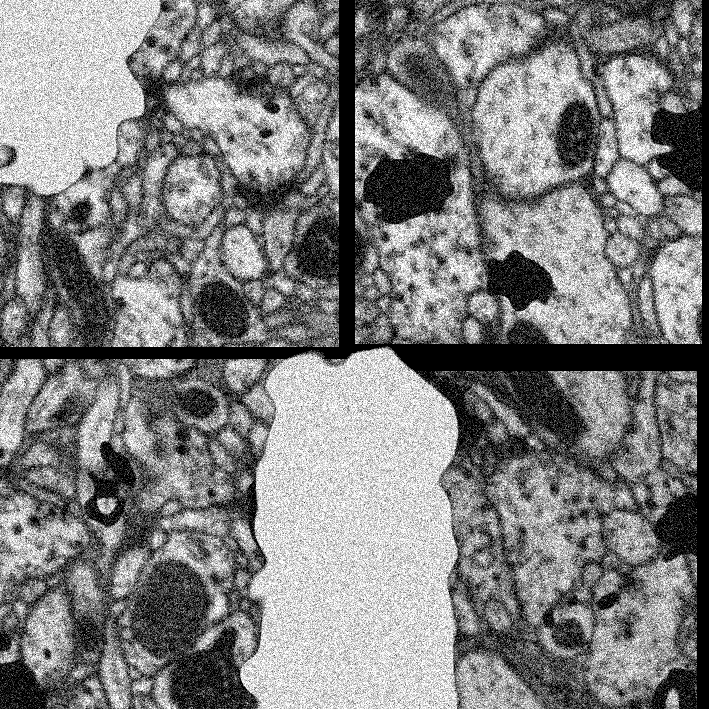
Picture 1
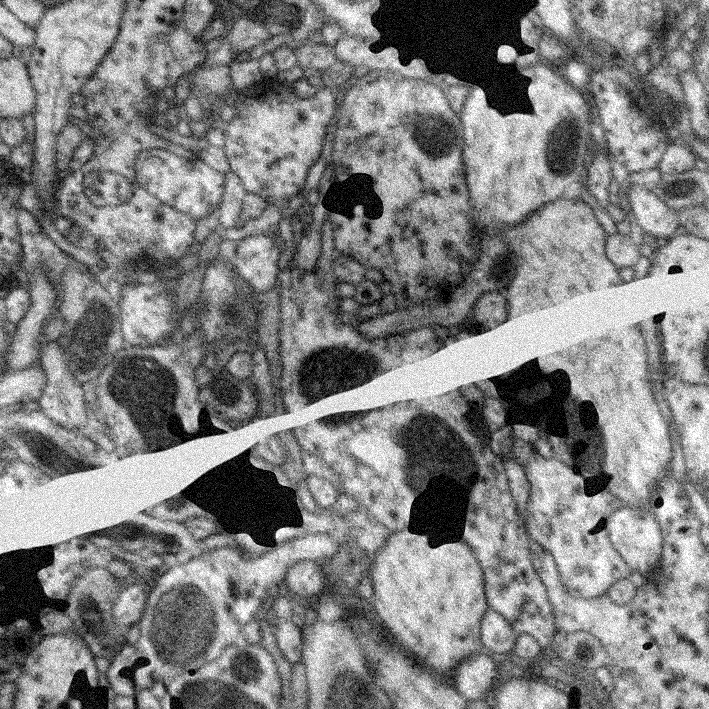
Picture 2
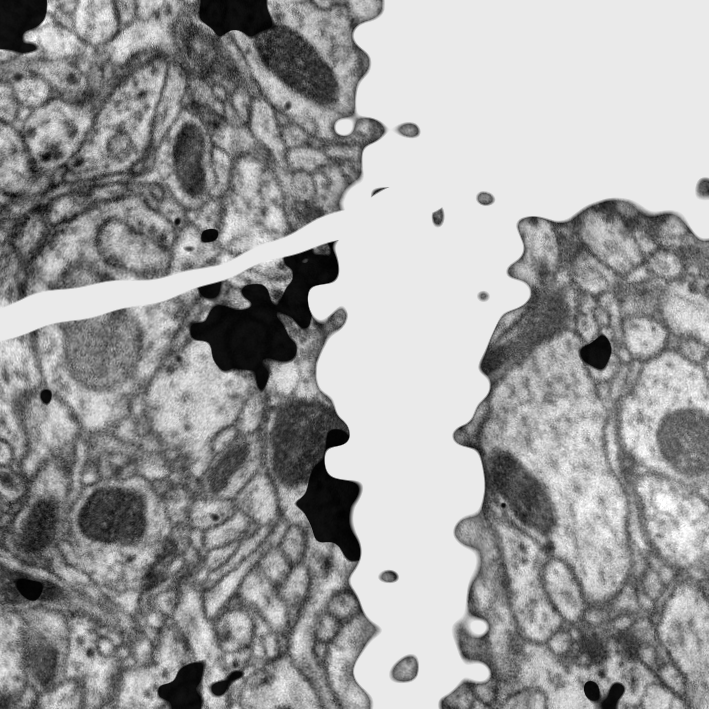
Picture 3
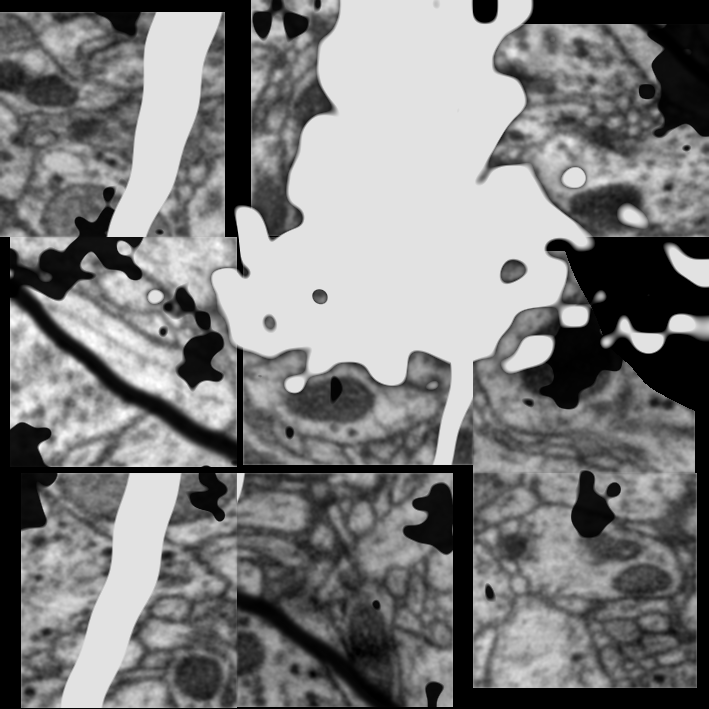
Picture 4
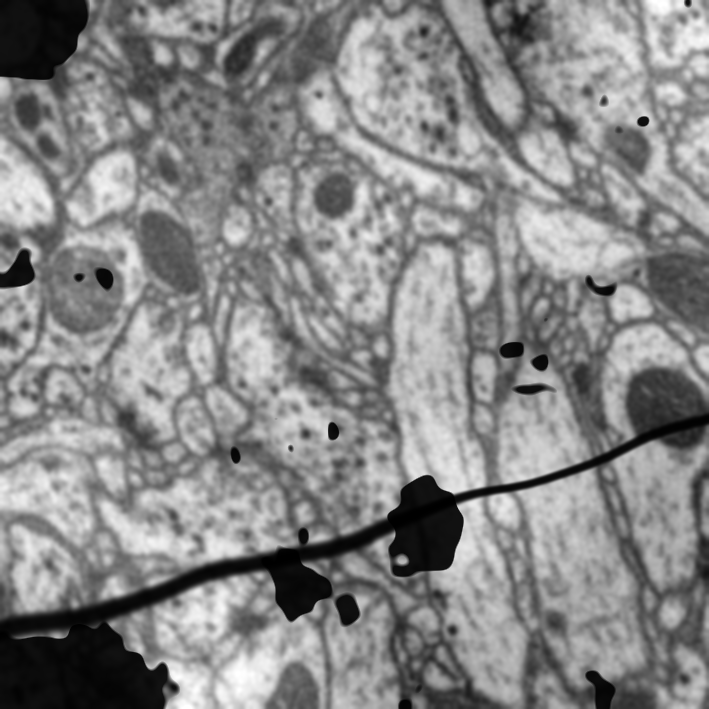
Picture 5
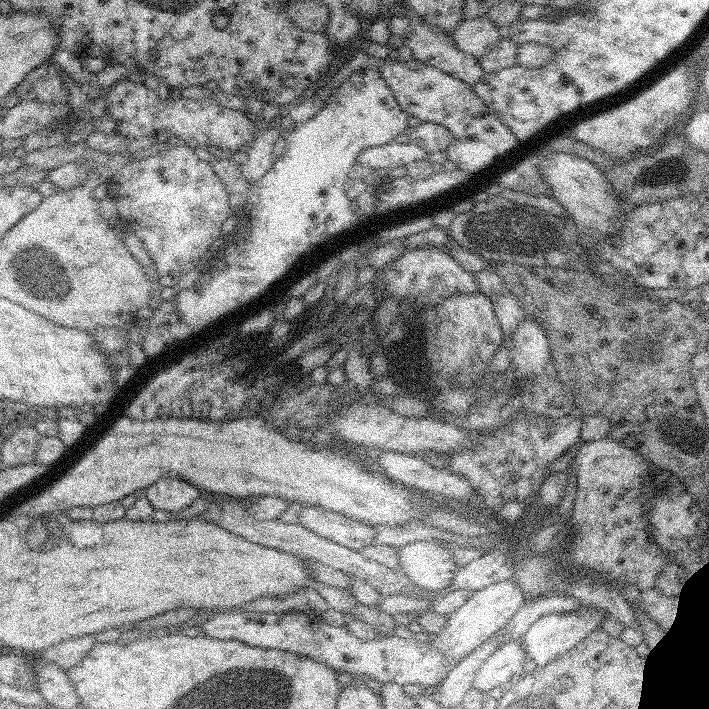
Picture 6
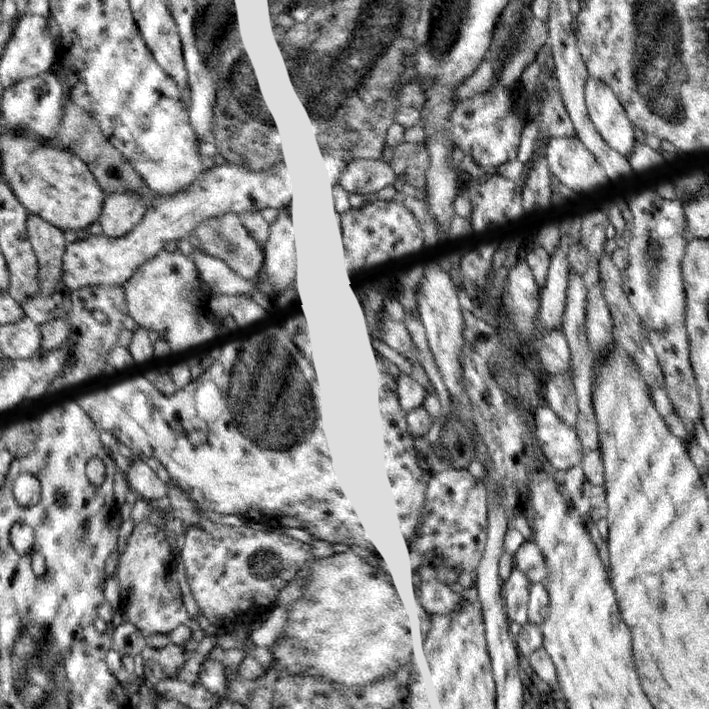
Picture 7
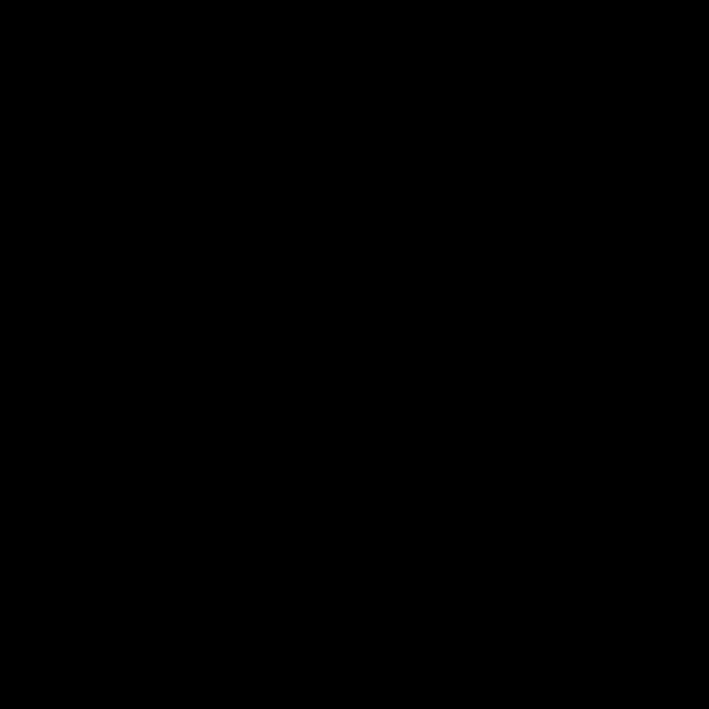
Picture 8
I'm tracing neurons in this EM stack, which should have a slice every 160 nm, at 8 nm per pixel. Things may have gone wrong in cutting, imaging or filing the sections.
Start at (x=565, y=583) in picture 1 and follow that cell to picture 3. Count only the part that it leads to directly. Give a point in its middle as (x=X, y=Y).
(x=535, y=618)

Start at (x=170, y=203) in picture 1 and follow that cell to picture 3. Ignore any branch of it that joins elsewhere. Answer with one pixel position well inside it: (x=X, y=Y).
(x=120, y=244)

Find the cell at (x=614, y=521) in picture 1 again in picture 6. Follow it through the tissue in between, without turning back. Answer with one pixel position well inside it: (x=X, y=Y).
(x=172, y=495)

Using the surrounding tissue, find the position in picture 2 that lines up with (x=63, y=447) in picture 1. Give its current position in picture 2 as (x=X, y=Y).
(x=61, y=420)

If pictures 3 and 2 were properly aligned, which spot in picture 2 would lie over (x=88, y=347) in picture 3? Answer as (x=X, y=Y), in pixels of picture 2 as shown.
(x=120, y=229)

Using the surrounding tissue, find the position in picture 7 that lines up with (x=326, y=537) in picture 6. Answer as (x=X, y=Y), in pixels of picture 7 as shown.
(x=541, y=271)

